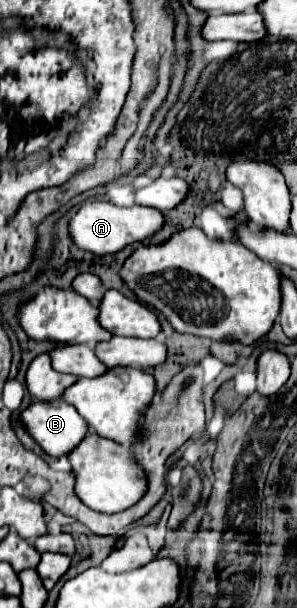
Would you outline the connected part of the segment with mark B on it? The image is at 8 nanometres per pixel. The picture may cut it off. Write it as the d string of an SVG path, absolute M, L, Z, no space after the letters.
M60 398L48 402L32 402L28 408L20 412L20 422L26 428L26 432L40 444L40 448L56 458L64 456L70 448L74 448L74 444L78 444L78 440L82 440L82 436L88 432L88 426L80 418L80 414Z

